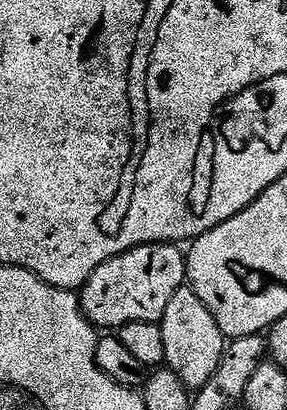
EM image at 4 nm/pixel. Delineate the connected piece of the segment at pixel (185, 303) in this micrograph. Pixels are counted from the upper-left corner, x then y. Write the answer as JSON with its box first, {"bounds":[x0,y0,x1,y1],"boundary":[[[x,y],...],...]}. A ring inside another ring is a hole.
{"bounds":[160,286,228,392],"boundary":[[[189,286],[182,287],[172,296],[168,308],[164,308],[164,316],[160,323],[164,332],[165,365],[191,392],[197,392],[208,380],[212,380],[212,372],[220,365],[220,356],[224,356],[224,348],[228,341],[225,334],[220,332],[220,324],[204,308],[204,300],[196,296]]]}

